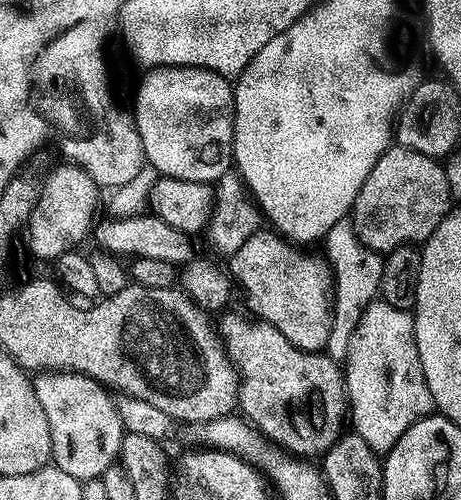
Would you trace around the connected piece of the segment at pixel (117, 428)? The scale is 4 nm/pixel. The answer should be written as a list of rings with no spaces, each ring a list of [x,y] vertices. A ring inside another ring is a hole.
[[[41,374],[36,377],[35,387],[39,406],[43,406],[43,414],[47,414],[47,426],[51,426],[51,460],[55,467],[63,470],[63,474],[71,474],[71,478],[82,482],[96,480],[107,469],[114,467],[115,461],[120,457],[121,440],[126,431],[121,426],[117,405],[110,389],[104,388],[90,376],[80,374]]]

